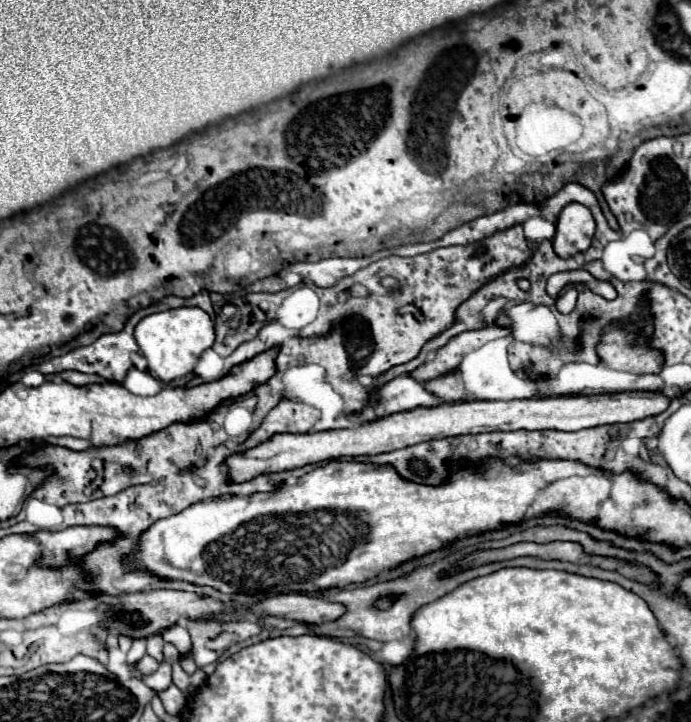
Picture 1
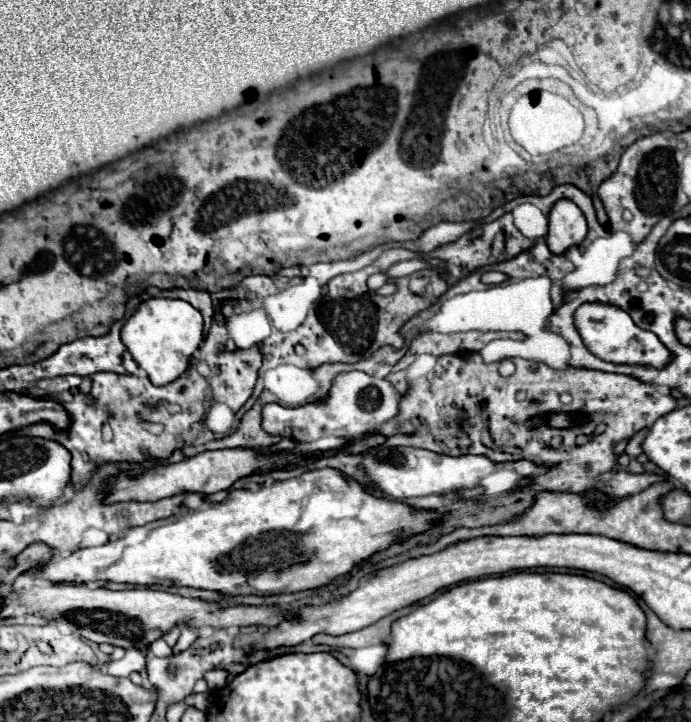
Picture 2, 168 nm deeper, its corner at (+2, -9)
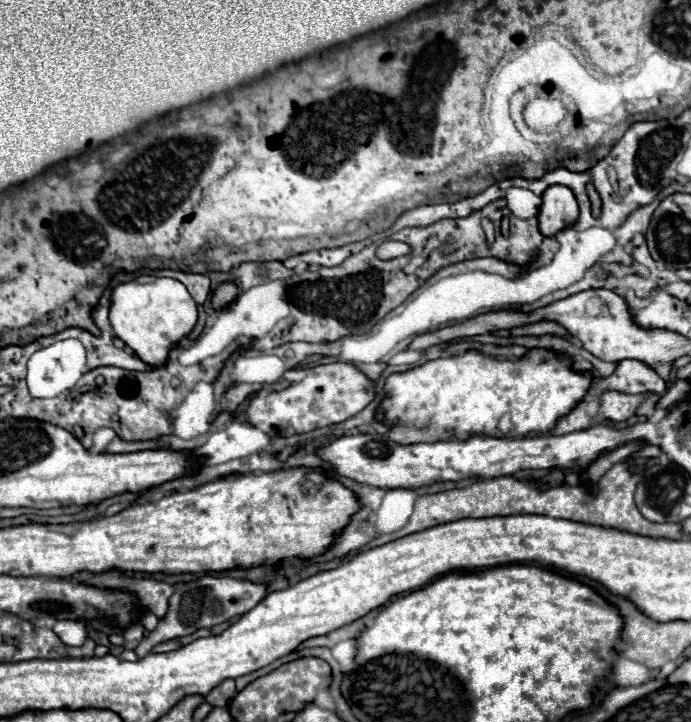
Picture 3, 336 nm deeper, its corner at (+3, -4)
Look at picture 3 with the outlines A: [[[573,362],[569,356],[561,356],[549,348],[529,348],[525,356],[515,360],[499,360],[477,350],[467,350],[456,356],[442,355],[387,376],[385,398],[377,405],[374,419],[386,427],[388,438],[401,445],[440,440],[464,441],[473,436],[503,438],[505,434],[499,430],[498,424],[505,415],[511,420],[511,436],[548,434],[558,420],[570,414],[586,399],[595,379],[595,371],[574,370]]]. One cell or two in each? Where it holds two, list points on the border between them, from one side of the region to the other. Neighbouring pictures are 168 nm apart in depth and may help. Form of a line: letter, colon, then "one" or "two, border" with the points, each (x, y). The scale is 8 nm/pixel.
A: one

